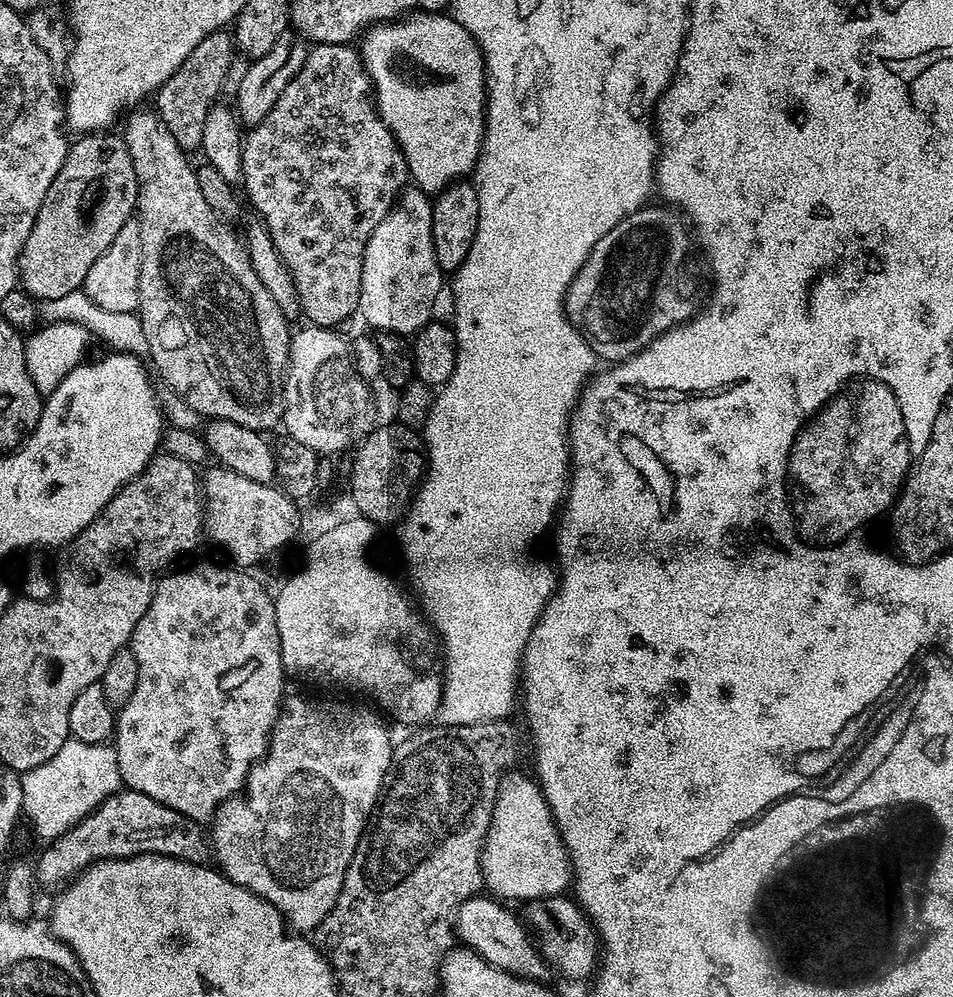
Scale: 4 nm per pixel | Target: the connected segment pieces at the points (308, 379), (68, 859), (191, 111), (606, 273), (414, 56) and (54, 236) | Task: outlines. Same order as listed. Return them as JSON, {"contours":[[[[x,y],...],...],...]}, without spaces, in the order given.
{"contours":[[[[315,326],[303,327],[297,332],[295,329],[288,342],[288,370],[282,385],[284,393],[282,428],[288,431],[286,433],[289,437],[317,454],[344,452],[348,447],[351,449],[371,436],[377,427],[376,404],[372,401],[371,390],[368,389],[371,387],[369,381],[357,373],[353,349],[339,336],[339,331]]],[[[121,790],[106,798],[90,815],[82,818],[69,832],[51,841],[35,861],[36,883],[41,889],[60,890],[84,869],[98,860],[124,860],[128,856],[158,854],[175,860],[203,864],[210,856],[210,840],[197,821],[162,806],[141,792]]],[[[221,30],[202,38],[194,50],[190,50],[190,58],[170,74],[170,78],[154,93],[154,111],[160,121],[174,134],[174,142],[183,148],[185,153],[195,153],[202,142],[202,126],[206,122],[206,114],[217,103],[216,95],[221,94],[224,80],[234,63],[234,40],[227,31]]],[[[652,207],[639,208],[592,247],[588,261],[576,271],[564,299],[564,313],[568,315],[569,322],[584,333],[601,361],[608,360],[604,362],[619,362],[638,355],[677,324],[692,319],[701,303],[700,280],[692,269],[694,240],[689,225],[667,207]]],[[[413,12],[395,22],[376,22],[363,33],[362,41],[364,45],[359,45],[358,51],[362,57],[362,63],[365,72],[368,73],[368,79],[372,81],[372,91],[374,93],[374,103],[379,112],[382,122],[391,131],[396,139],[396,144],[402,150],[402,154],[408,163],[408,172],[414,181],[415,187],[420,191],[429,194],[439,194],[450,184],[457,183],[461,178],[473,171],[476,167],[476,160],[480,156],[480,147],[484,141],[484,114],[486,111],[486,101],[488,98],[488,89],[484,83],[484,55],[474,42],[474,38],[452,17],[451,14],[439,14],[432,12]]],[[[84,134],[73,139],[62,162],[62,170],[58,170],[54,182],[50,182],[50,190],[46,190],[46,198],[36,215],[34,230],[30,230],[26,246],[22,246],[18,265],[18,280],[23,291],[36,300],[59,298],[62,294],[83,289],[87,271],[105,254],[122,226],[133,219],[138,191],[134,162],[123,139],[119,135],[108,135],[112,134]]]]}

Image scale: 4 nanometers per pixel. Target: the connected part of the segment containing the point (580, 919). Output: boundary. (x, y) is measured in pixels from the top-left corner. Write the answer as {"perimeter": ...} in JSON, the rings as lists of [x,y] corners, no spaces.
{"perimeter":[[[567,895],[554,896],[543,902],[528,902],[523,905],[523,919],[538,937],[538,947],[545,961],[572,980],[584,980],[598,968],[598,937],[592,921],[585,916],[575,899]]]}

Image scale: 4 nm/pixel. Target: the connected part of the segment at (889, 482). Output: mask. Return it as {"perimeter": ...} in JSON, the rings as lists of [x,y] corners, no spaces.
{"perimeter":[[[856,382],[845,387],[801,428],[794,451],[788,456],[790,503],[797,532],[818,548],[835,548],[855,537],[859,533],[856,531],[867,522],[868,512],[876,516],[880,508],[887,509],[899,497],[913,452],[904,433],[904,413],[887,384]]]}

